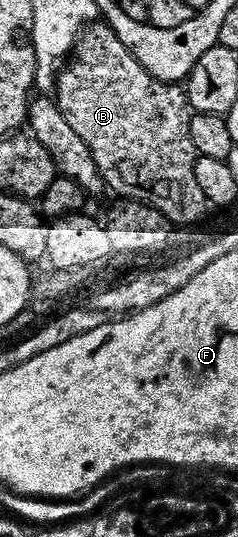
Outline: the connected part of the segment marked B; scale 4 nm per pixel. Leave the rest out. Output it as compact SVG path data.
M93 22L81 31L76 38L74 55L68 62L61 72L59 69L55 73L54 99L74 134L90 146L90 154L94 154L105 185L113 188L117 197L138 200L158 209L173 225L192 224L202 219L210 205L198 187L198 178L194 178L197 155L190 142L190 105L185 89L179 83L151 76L106 22Z

